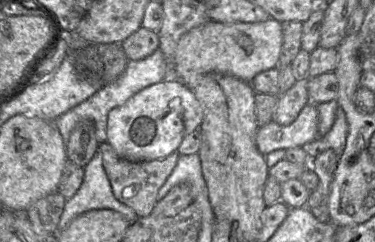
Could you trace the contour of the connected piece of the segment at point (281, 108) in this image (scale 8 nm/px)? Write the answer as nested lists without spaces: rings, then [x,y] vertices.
[[[309,78],[296,80],[289,90],[277,96],[272,121],[280,125],[288,125],[297,118],[302,108],[310,103],[307,90],[308,80]]]

